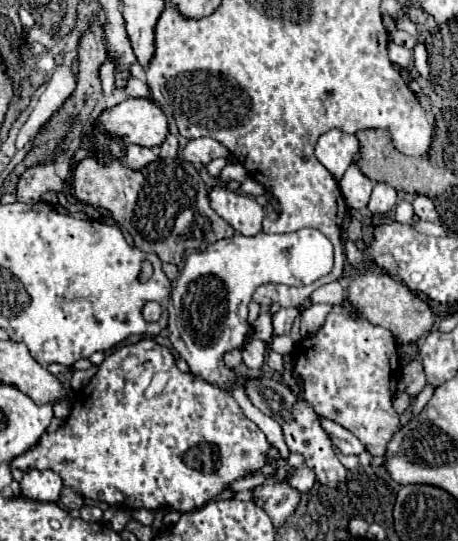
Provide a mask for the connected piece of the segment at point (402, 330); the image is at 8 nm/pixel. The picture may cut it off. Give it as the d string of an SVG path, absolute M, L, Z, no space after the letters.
M363 273L351 279L347 289L349 303L373 325L381 325L389 329L397 343L411 343L423 337L433 327L433 313L425 301L421 301L417 295L413 295L403 283L393 281L389 275L381 273Z

